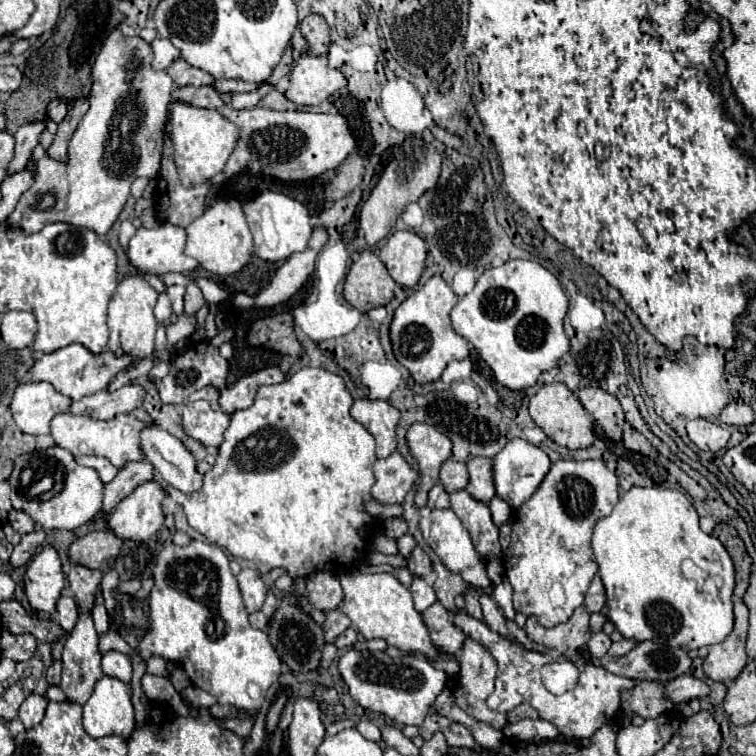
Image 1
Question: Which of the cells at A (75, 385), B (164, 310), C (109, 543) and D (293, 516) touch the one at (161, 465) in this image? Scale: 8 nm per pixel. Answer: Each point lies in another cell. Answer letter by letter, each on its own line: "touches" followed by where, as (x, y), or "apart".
A: apart
B: apart
C: apart
D: touches (197, 489)

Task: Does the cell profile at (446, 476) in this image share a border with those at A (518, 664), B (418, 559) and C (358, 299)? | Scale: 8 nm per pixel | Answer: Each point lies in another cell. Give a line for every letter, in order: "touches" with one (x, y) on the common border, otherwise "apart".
A: apart
B: apart
C: apart

